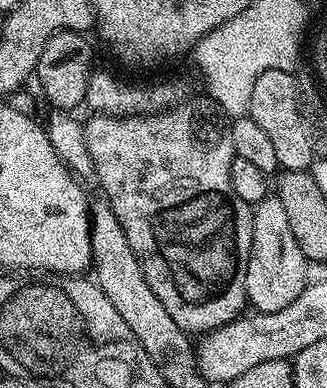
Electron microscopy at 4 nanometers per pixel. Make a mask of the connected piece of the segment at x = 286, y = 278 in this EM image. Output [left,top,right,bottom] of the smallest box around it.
[246,197,310,313]

